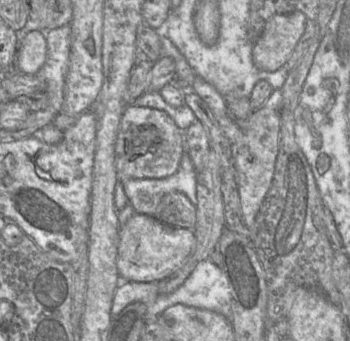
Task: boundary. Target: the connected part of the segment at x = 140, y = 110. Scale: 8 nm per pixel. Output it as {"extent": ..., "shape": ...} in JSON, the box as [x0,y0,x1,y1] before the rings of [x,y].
{"extent":[115,105,184,178],"shape":[[[128,105],[118,130],[115,144],[115,167],[120,178],[165,178],[174,174],[184,152],[183,131],[164,111]]]}

